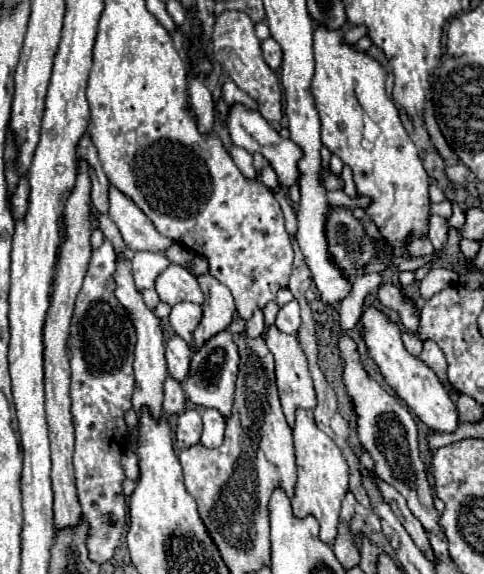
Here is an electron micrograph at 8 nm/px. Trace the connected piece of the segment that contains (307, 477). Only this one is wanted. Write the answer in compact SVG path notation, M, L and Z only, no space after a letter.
M304 408L296 410L296 424L294 424L294 446L296 446L296 466L298 466L298 480L292 496L292 508L296 516L316 516L320 522L320 540L326 544L334 544L338 534L338 514L340 502L348 492L348 464L340 454L338 446L330 436L326 436Z

